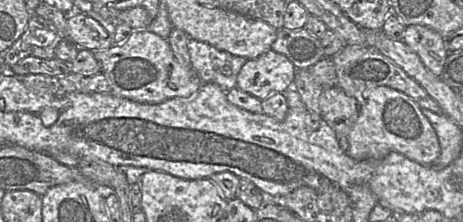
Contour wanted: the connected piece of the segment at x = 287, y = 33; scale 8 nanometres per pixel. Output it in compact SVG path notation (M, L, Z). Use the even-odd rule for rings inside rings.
M304 28L277 30L277 37L270 50L285 55L297 70L310 68L325 57L320 39Z

